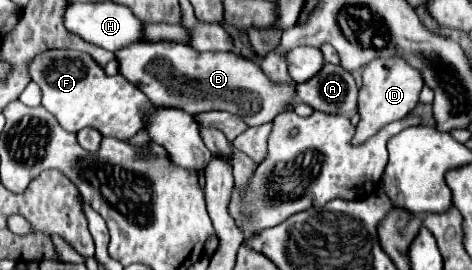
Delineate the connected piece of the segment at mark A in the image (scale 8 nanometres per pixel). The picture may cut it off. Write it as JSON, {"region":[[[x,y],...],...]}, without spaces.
{"region":[[[324,64],[324,68],[308,80],[308,84],[296,86],[298,98],[318,112],[352,116],[356,112],[358,86],[350,72]]]}

